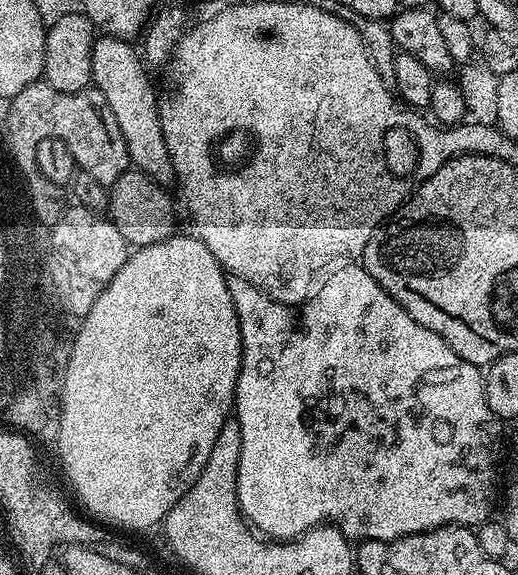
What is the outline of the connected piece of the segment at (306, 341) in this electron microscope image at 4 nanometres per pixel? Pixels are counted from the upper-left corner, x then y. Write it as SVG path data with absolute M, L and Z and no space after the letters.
M350 264L333 270L329 276L330 278L321 287L318 285L309 297L298 305L301 306L298 310L293 306L284 306L283 303L276 302L273 299L276 297L270 296L259 286L251 285L247 280L235 277L228 279L231 304L235 304L235 316L239 320L239 332L241 333L241 367L239 368L235 391L235 421L239 424L239 432L241 433L241 459L237 462L237 505L241 507L242 518L258 535L269 540L296 540L302 534L308 534L315 526L332 524L350 540L379 540L380 542L394 542L396 538L406 538L409 534L422 534L428 530L438 530L440 526L477 528L482 523L490 521L492 514L489 513L493 510L493 497L497 494L497 449L500 448L501 442L497 439L498 419L493 417L491 408L485 399L485 383L482 371L467 360L463 360L438 334L423 328L423 324L411 320L411 316L407 316L404 308L369 275L364 266Z

